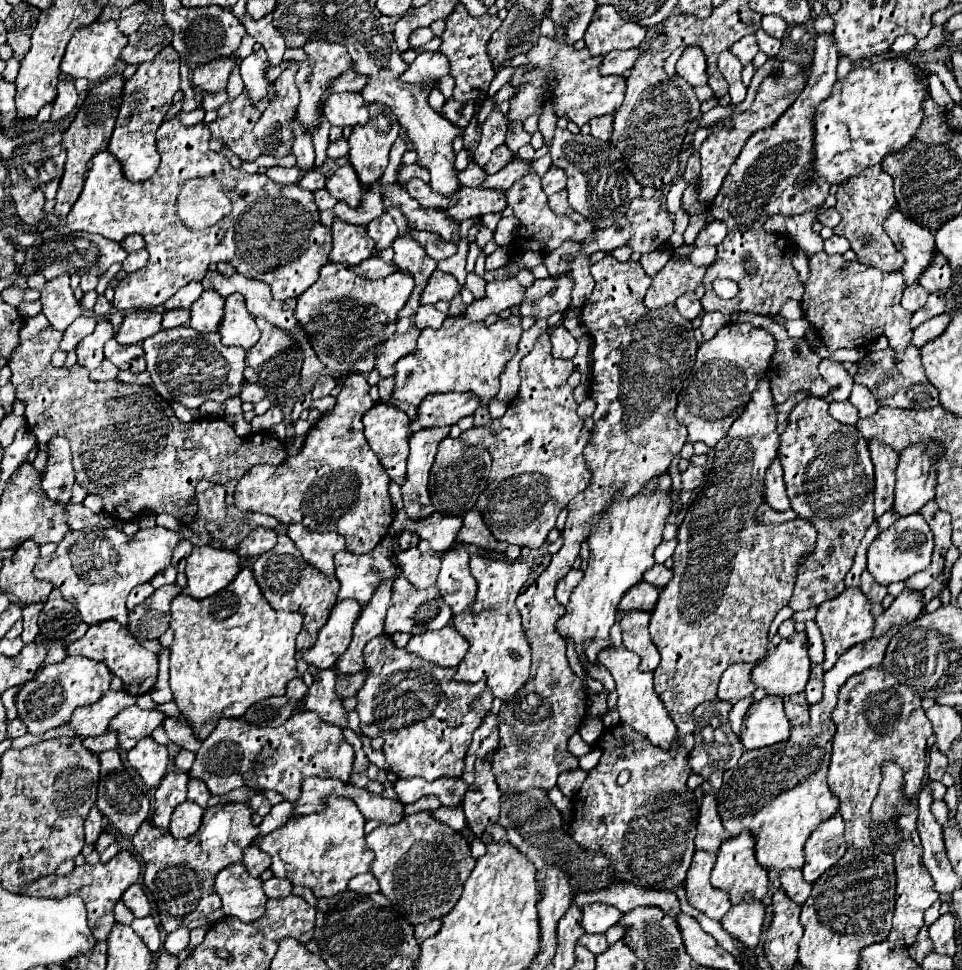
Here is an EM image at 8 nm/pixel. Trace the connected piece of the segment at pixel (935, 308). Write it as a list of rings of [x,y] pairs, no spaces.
[[[932,292],[928,296],[928,302],[918,312],[914,312],[912,326],[918,328],[922,322],[926,322],[926,320],[942,314],[944,310],[946,310],[946,296],[944,296],[944,292]]]

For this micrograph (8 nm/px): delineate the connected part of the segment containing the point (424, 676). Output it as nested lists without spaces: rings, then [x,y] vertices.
[[[382,634],[366,644],[364,650],[366,658],[366,680],[364,686],[358,690],[358,706],[356,712],[360,716],[362,732],[370,738],[382,736],[384,742],[384,756],[386,762],[392,766],[392,770],[400,778],[412,778],[420,776],[428,782],[438,780],[442,776],[454,776],[460,778],[464,772],[464,756],[472,742],[472,734],[482,724],[486,714],[490,714],[494,696],[490,694],[486,682],[456,682],[452,676],[456,674],[456,668],[442,668],[436,666],[416,654],[406,652],[404,648],[396,648],[392,638]]]

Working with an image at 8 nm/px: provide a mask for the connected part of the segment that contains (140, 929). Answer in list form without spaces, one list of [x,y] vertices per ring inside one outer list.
[[[148,916],[148,918],[134,918],[132,930],[144,940],[144,944],[148,946],[148,950],[152,954],[156,954],[160,950],[160,932],[158,932],[152,916]]]

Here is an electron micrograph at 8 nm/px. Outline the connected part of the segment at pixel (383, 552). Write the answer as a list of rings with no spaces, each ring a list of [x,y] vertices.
[[[386,536],[370,554],[356,556],[344,550],[334,556],[336,578],[340,582],[338,600],[352,598],[356,602],[362,602],[362,606],[366,606],[366,602],[372,598],[380,582],[390,578],[390,574],[394,574],[396,566],[388,556],[390,540],[392,538]]]

